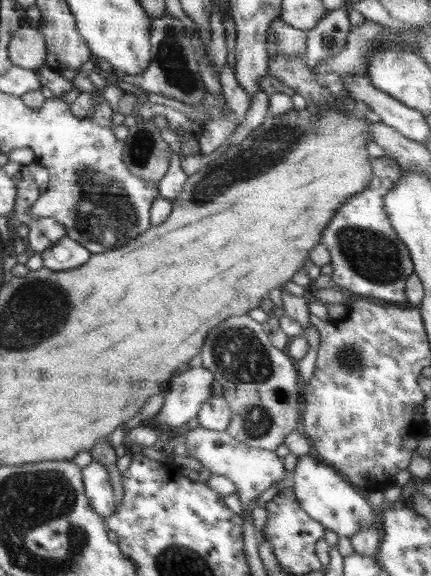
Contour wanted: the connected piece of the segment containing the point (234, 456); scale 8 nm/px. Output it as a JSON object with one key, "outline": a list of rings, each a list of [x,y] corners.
{"outline":[[[203,427],[187,429],[185,441],[189,456],[201,462],[212,474],[223,475],[235,484],[236,494],[243,507],[243,515],[252,515],[256,508],[255,500],[271,486],[287,479],[283,458],[275,451],[263,450],[235,440],[227,431],[209,430]]]}

